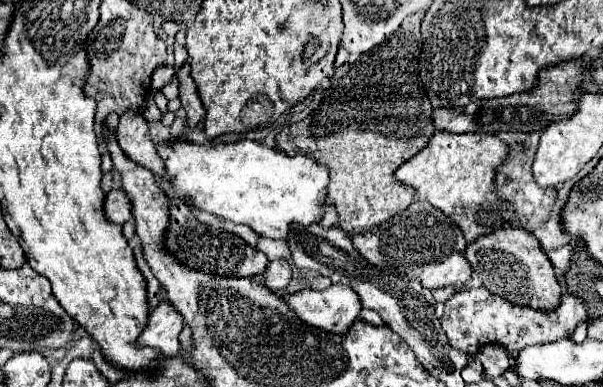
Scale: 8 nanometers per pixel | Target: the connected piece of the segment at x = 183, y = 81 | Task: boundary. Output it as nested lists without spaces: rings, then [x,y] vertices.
[[[185,63],[181,67],[181,71],[177,71],[179,77],[179,99],[183,103],[183,109],[187,111],[187,127],[197,127],[201,123],[201,119],[205,117],[205,109],[203,103],[197,95],[197,87],[189,75],[189,65]]]

